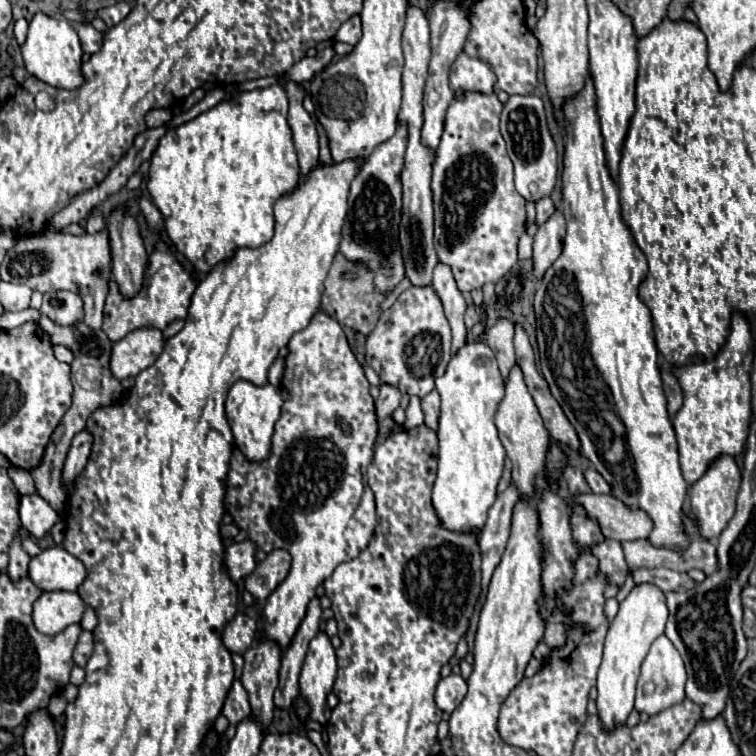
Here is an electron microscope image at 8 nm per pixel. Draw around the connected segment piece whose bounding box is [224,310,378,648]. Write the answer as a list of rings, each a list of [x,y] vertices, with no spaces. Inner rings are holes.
[[[318,310],[310,324],[296,332],[288,342],[280,390],[284,406],[272,434],[270,456],[262,462],[252,462],[236,446],[232,448],[224,508],[234,524],[248,532],[250,542],[256,546],[284,548],[292,554],[292,568],[286,580],[268,596],[262,608],[262,634],[282,642],[282,648],[286,648],[306,614],[308,602],[316,596],[316,586],[322,584],[340,562],[356,558],[374,534],[376,508],[374,498],[364,484],[362,466],[372,462],[378,420],[364,370],[356,360],[342,326],[324,310]]]

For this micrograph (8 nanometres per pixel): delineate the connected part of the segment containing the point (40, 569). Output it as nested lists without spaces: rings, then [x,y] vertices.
[[[52,546],[30,560],[28,576],[40,590],[76,590],[86,578],[86,568],[62,546]]]

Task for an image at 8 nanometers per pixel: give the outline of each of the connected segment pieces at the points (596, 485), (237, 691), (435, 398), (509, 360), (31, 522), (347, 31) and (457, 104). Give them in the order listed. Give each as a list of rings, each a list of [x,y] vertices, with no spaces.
[[[588,468],[584,472],[584,476],[586,476],[586,482],[590,484],[592,492],[596,492],[596,494],[610,494],[610,484],[594,468]]]
[[[236,680],[232,684],[232,688],[228,690],[228,696],[224,700],[224,706],[222,706],[222,714],[230,720],[230,724],[238,724],[242,722],[248,714],[250,714],[250,702],[248,702],[248,694],[244,690],[244,686]]]
[[[436,390],[428,392],[428,396],[422,398],[422,408],[424,408],[424,424],[430,426],[432,430],[438,430],[438,416],[440,416],[440,394]]]
[[[496,320],[486,330],[486,344],[492,348],[492,352],[498,358],[498,366],[502,376],[508,376],[508,370],[514,366],[514,324],[510,320]]]
[[[30,494],[20,498],[20,520],[32,536],[42,538],[58,522],[58,512],[54,512],[38,494]]]
[[[358,14],[352,16],[350,20],[346,20],[340,26],[340,30],[336,32],[336,40],[346,42],[346,44],[352,44],[352,46],[360,40],[360,36],[362,36],[362,30],[360,30],[360,16]]]
[[[466,92],[462,100],[454,100],[448,108],[444,134],[436,150],[432,192],[434,192],[434,246],[438,258],[454,272],[460,292],[472,292],[486,282],[500,280],[518,260],[518,238],[526,224],[526,200],[514,188],[512,160],[506,154],[504,138],[500,136],[498,120],[502,102],[496,94]]]

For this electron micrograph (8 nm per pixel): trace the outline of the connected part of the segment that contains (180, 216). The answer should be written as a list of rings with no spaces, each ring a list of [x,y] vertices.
[[[280,84],[242,90],[238,96],[222,100],[200,116],[170,128],[152,154],[148,192],[164,216],[168,238],[200,274],[210,272],[218,262],[230,258],[236,248],[258,248],[272,238],[274,202],[300,180],[300,166],[286,114],[288,98]]]

